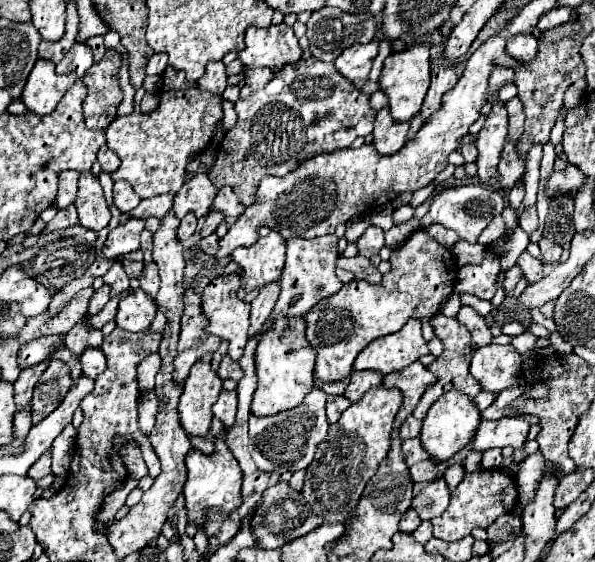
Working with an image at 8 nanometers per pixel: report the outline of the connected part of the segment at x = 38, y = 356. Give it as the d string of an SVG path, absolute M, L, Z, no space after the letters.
M42 336L42 338L36 338L28 344L24 344L18 352L20 368L24 370L24 368L30 368L30 366L44 362L48 358L48 354L52 352L52 348L58 346L62 340L64 340L64 336L56 336L56 340L52 340L52 336Z

